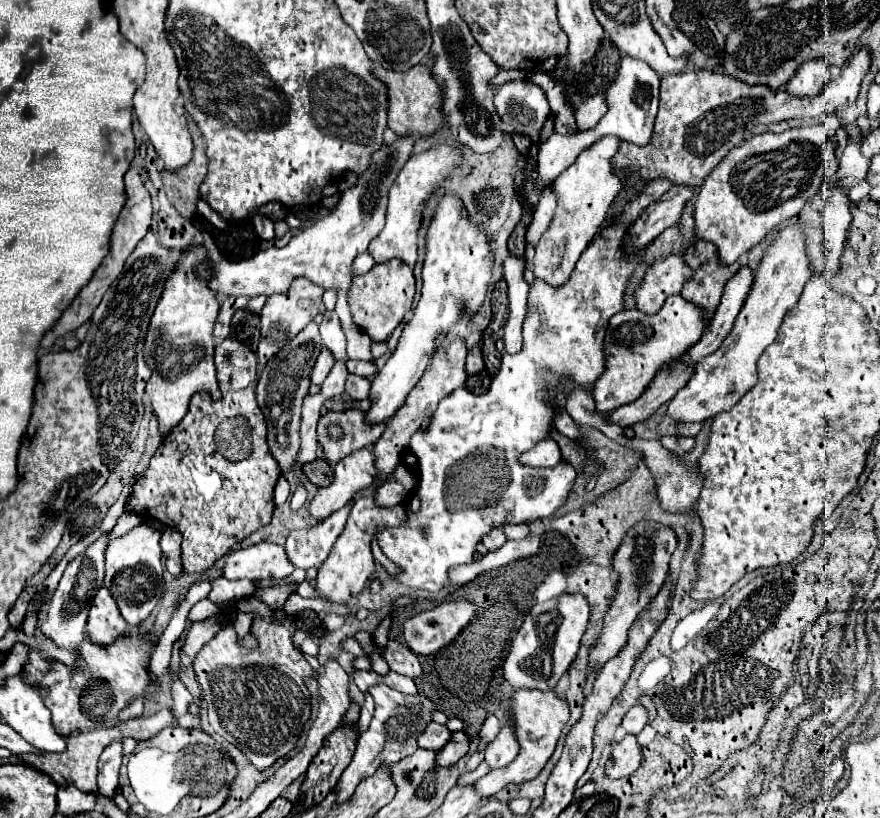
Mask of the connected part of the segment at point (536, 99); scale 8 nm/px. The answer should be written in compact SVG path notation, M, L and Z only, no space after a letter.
M516 80L498 88L496 112L516 132L538 138L538 132L550 116L550 106L546 94L534 82Z

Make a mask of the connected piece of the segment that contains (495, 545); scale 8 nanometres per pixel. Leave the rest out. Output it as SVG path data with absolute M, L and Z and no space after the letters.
M494 528L488 536L482 538L482 544L484 544L490 552L492 552L492 550L498 550L504 542L506 542L506 536L504 536L504 532L502 532L500 528Z

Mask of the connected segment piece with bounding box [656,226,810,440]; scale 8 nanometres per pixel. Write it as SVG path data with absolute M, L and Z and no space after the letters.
M798 226L782 228L754 274L752 290L744 302L744 308L740 310L740 316L736 318L732 332L728 334L728 340L724 340L724 344L716 352L712 352L712 356L706 356L698 364L696 374L670 400L668 410L656 430L658 440L662 440L664 436L678 436L680 424L704 422L708 418L714 418L718 412L732 408L744 396L744 392L748 392L756 384L756 360L776 338L784 314L798 302L808 280L810 266L804 250L802 230Z

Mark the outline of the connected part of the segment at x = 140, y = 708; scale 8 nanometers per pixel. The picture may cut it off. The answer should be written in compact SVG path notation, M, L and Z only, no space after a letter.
M136 698L134 702L130 702L128 706L124 706L124 708L120 710L118 720L120 720L120 722L126 722L126 720L130 720L130 718L140 718L142 714L144 714L144 704L142 704L142 698Z

